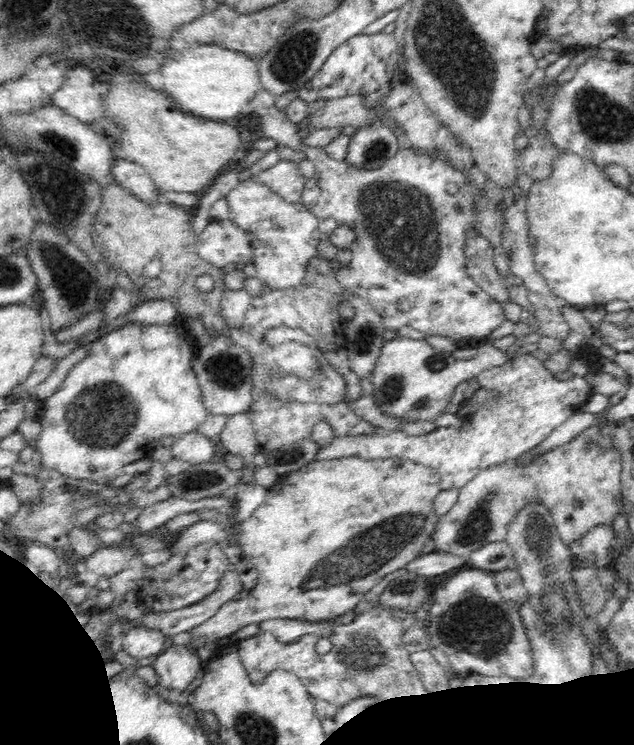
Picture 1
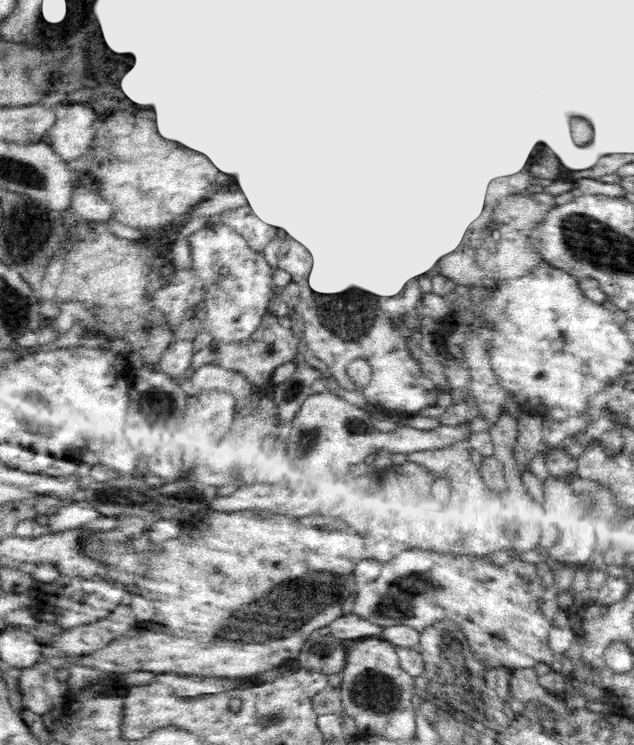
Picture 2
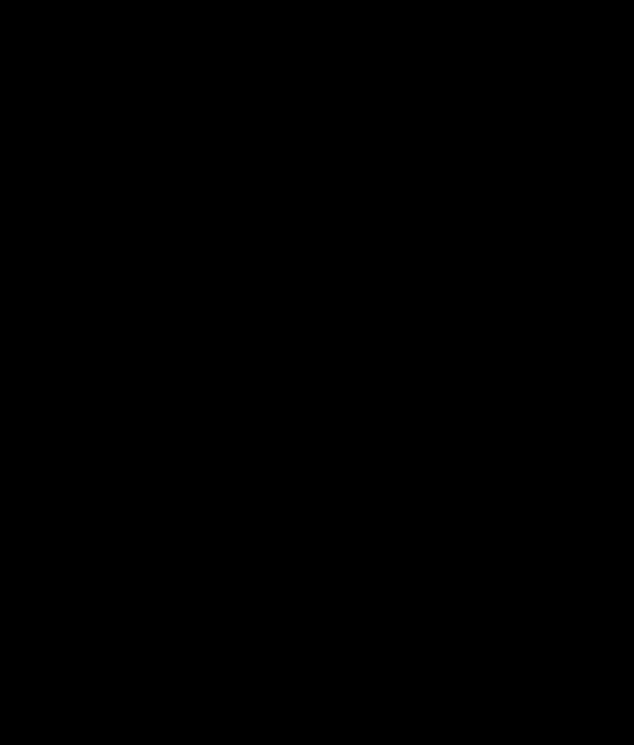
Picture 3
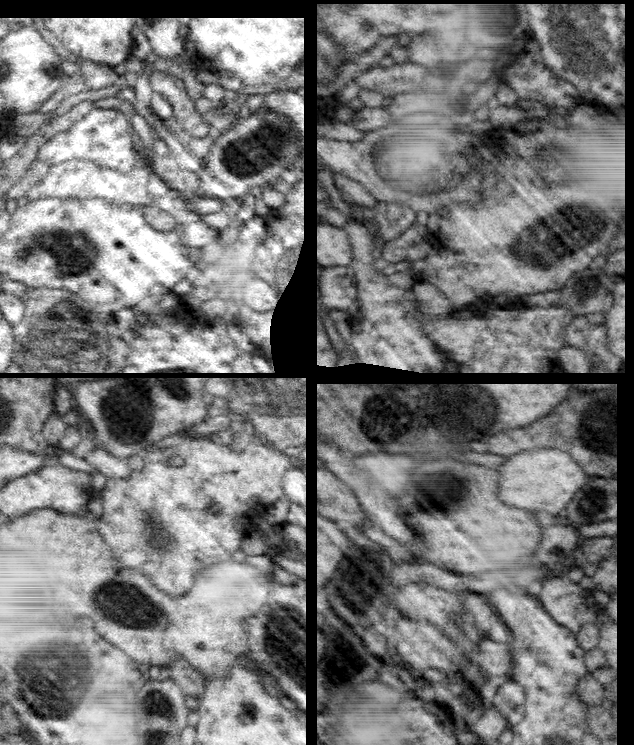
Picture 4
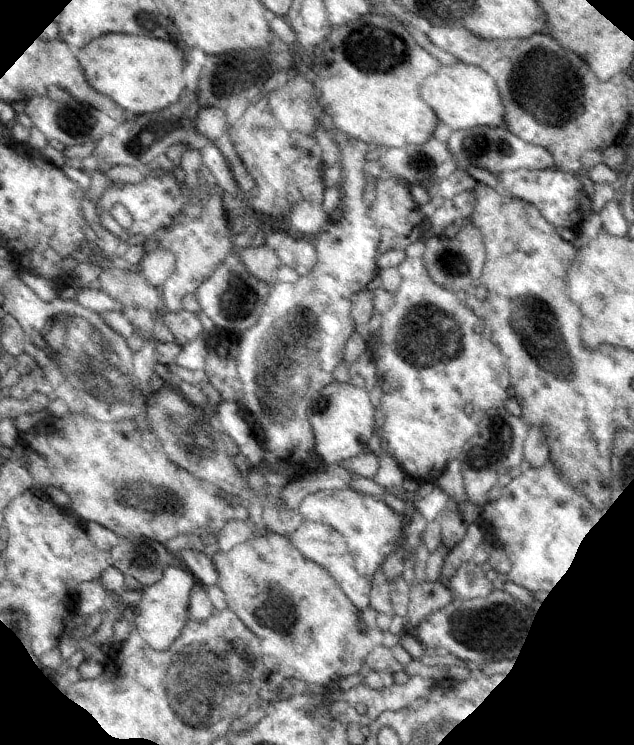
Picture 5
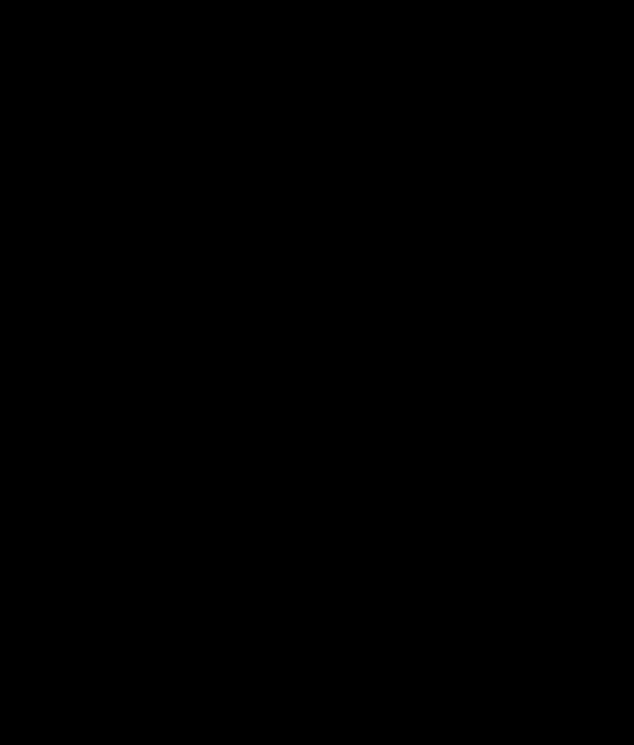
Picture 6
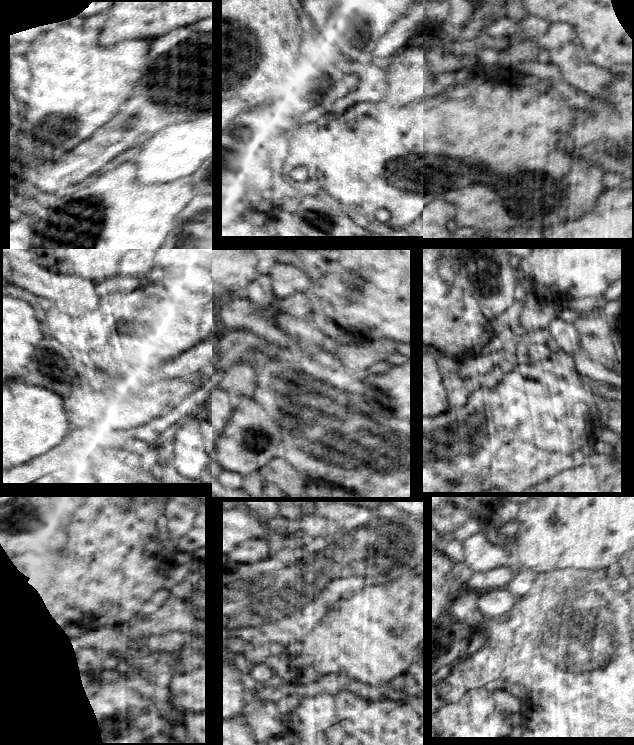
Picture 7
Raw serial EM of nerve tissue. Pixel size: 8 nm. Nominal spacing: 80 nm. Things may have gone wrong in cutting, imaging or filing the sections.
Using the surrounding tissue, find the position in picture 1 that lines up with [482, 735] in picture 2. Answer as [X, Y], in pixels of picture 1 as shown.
[593, 632]

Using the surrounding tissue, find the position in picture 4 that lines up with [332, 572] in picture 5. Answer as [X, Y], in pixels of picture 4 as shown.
[102, 196]

